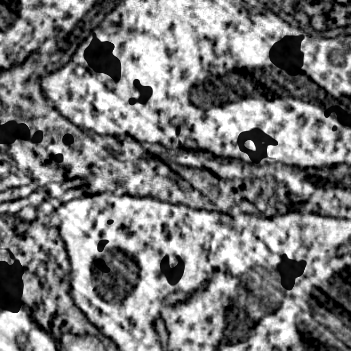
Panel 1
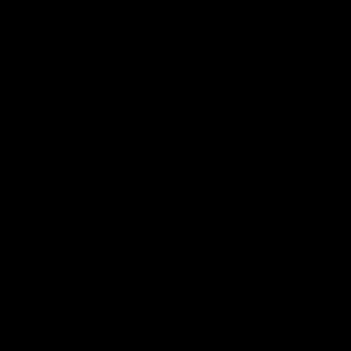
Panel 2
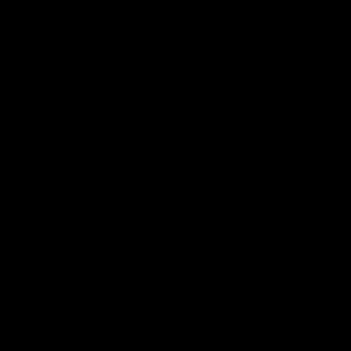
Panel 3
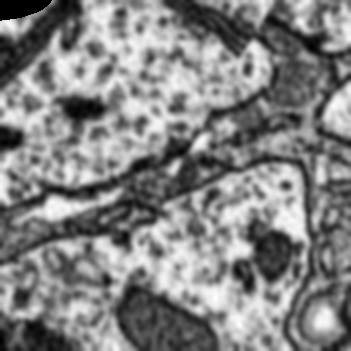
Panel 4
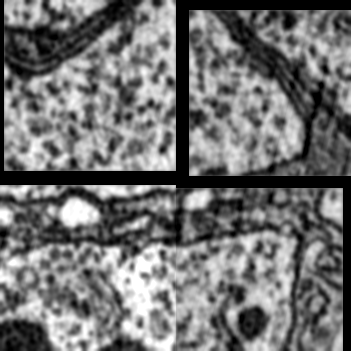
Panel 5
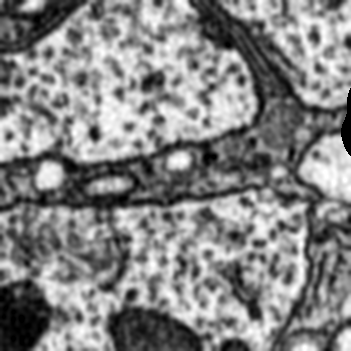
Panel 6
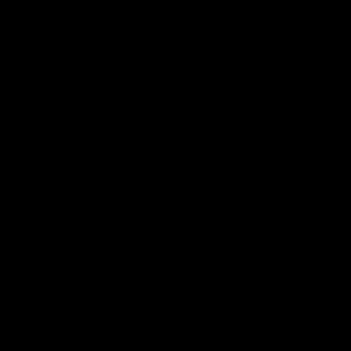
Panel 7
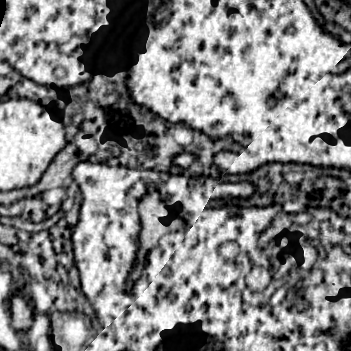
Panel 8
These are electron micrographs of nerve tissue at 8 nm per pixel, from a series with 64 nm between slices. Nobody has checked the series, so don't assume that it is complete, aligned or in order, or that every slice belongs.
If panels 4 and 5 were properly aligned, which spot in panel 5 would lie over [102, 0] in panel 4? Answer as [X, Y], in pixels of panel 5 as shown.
[163, 3]

